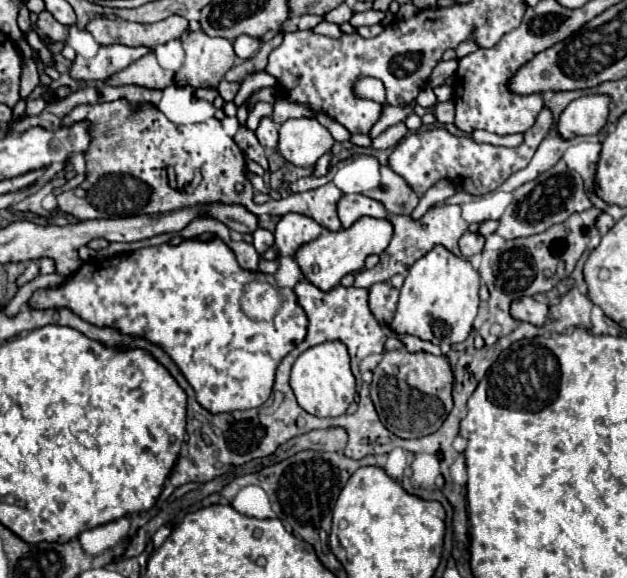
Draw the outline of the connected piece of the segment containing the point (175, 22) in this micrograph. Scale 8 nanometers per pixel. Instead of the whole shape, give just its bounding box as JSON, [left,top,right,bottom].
[87,16,187,48]

